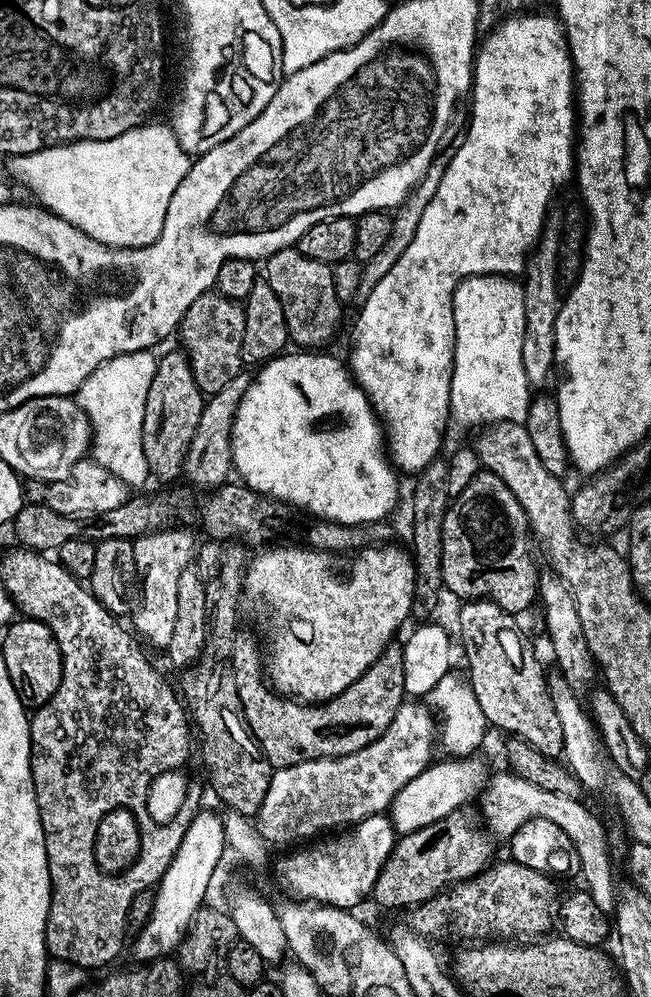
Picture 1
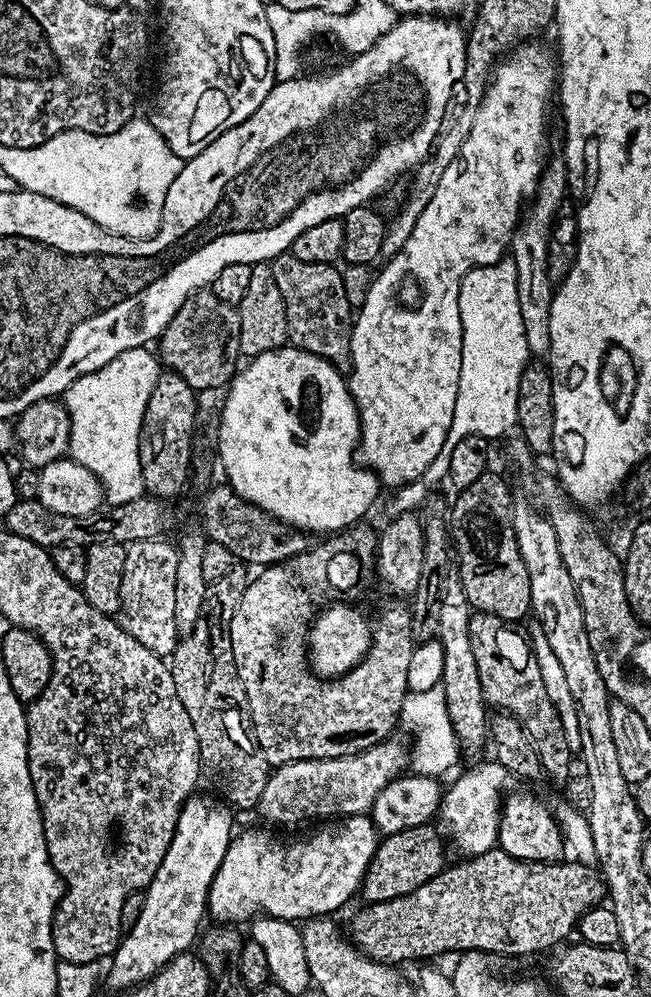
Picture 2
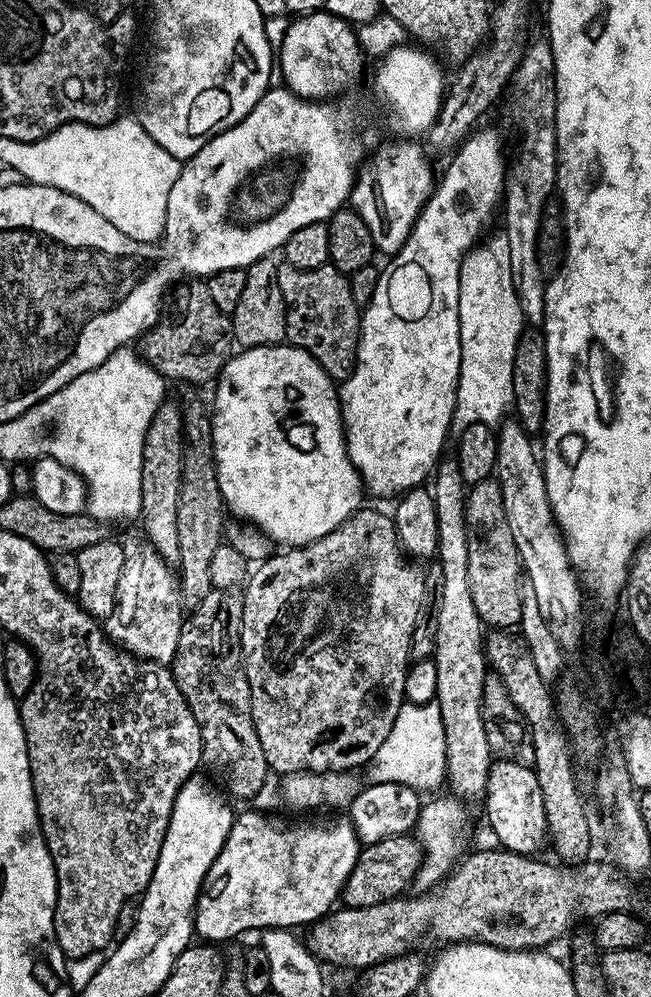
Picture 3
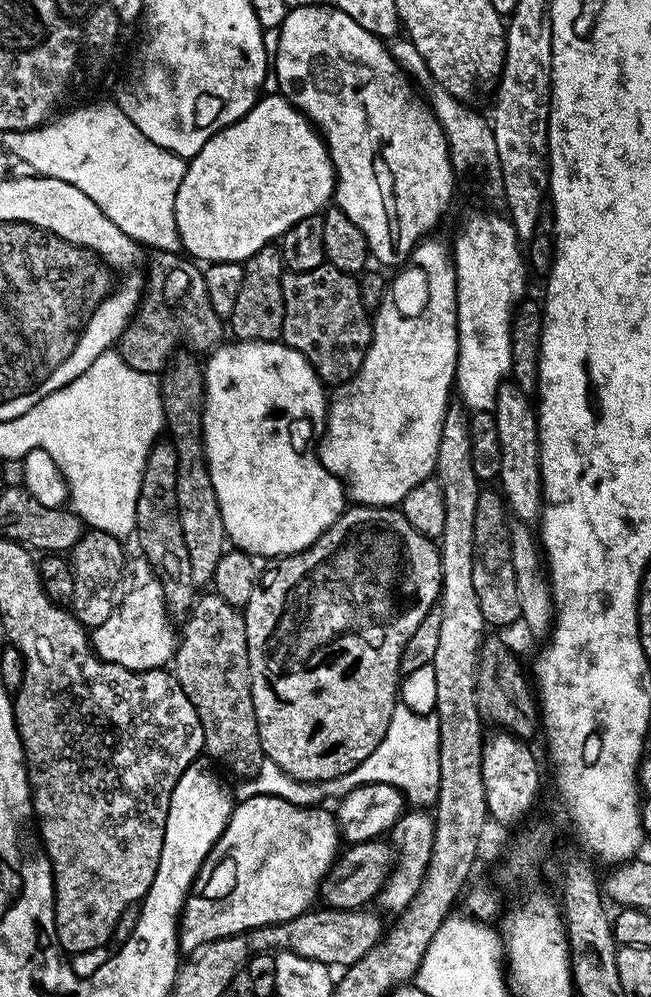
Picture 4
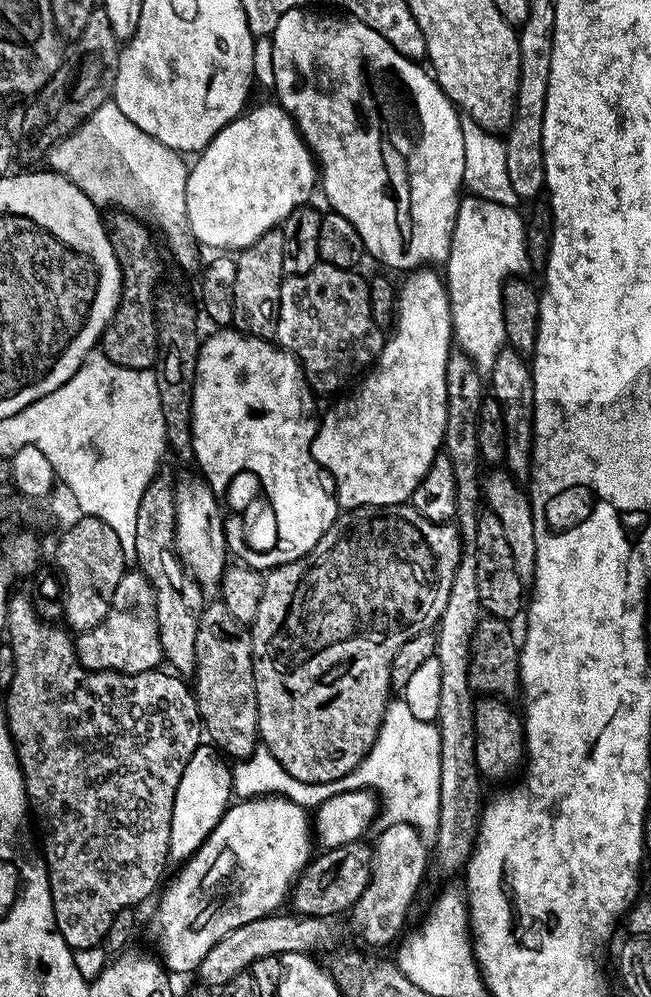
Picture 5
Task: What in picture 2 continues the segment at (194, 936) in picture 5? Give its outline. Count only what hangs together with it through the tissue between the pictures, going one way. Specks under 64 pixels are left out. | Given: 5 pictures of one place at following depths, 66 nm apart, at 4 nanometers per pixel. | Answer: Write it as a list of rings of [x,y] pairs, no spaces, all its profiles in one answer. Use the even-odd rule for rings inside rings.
[[[369,815],[343,817],[323,825],[322,830],[309,840],[283,840],[268,832],[244,832],[233,835],[222,866],[214,874],[208,887],[207,915],[224,926],[236,926],[245,920],[251,921],[261,914],[279,920],[307,922],[313,918],[333,915],[356,892],[361,889],[366,870],[376,853],[380,834],[376,831]]]

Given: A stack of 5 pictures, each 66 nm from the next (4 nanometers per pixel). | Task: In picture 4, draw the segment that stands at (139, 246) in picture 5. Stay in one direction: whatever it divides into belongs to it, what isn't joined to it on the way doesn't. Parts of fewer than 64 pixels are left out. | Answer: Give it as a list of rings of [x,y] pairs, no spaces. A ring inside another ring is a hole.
[[[157,251],[155,256],[156,261],[153,262],[152,268],[150,264],[150,279],[146,284],[146,304],[148,300],[149,306],[156,309],[137,311],[119,338],[118,351],[126,366],[134,366],[134,370],[160,374],[168,367],[168,361],[177,351],[176,343],[179,342],[180,331],[184,328],[183,318],[175,316],[172,307],[182,303],[188,295],[203,297],[204,286],[201,283],[201,269],[199,267],[196,269],[190,261],[183,260],[180,254]]]

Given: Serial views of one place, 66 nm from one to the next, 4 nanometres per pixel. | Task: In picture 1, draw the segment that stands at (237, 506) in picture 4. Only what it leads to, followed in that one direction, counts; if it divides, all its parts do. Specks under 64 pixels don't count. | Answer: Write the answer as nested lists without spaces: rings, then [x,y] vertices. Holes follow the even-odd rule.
[[[316,350],[292,351],[273,356],[259,365],[257,372],[260,373],[249,379],[246,394],[242,394],[242,400],[238,402],[238,410],[232,419],[235,475],[240,475],[237,477],[255,492],[286,502],[305,513],[308,511],[307,515],[312,518],[333,520],[339,524],[383,521],[384,515],[398,504],[397,473],[386,459],[382,447],[385,438],[372,403],[353,380],[345,361],[343,364],[332,356],[319,356],[321,353]]]

